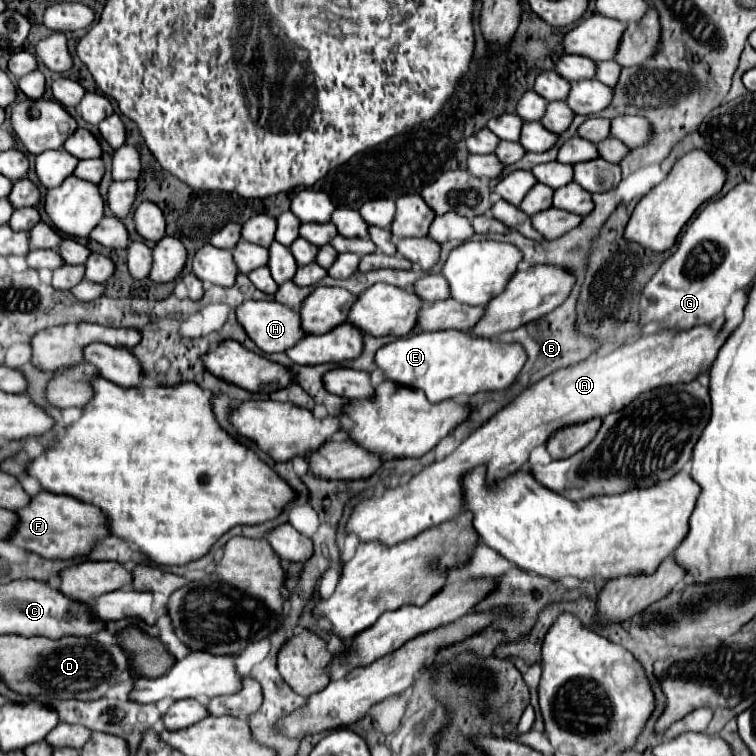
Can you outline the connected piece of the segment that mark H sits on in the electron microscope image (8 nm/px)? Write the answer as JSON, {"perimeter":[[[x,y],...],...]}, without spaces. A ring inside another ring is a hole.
{"perimeter":[[[246,301],[238,305],[236,309],[236,319],[248,333],[248,337],[264,351],[264,353],[282,353],[288,347],[296,345],[306,333],[300,327],[300,319],[296,311],[290,311],[282,307],[276,301]]]}

